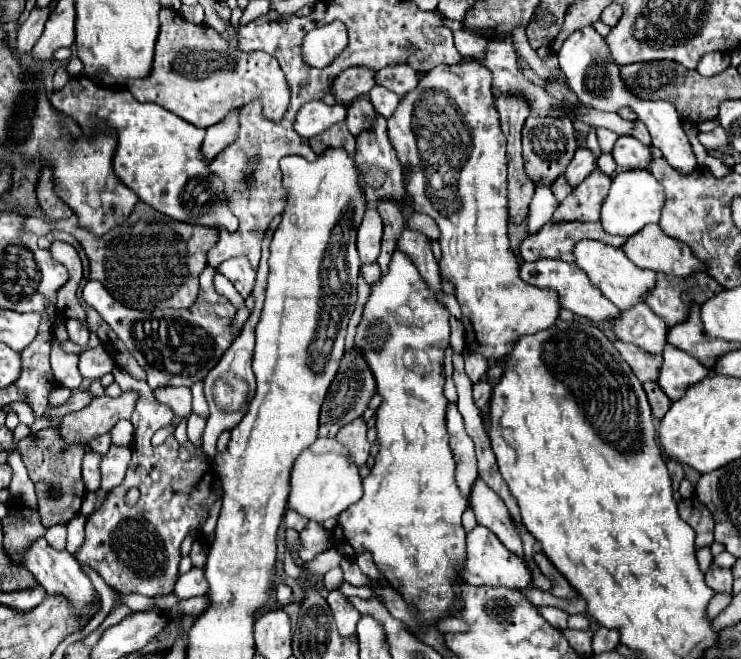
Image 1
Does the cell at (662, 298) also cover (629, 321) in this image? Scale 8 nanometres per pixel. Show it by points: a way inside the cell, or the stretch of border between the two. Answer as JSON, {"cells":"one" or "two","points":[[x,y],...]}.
{"cells":"two","points":[[645,303],[658,316],[661,316],[666,321],[666,324],[671,325],[671,327]]}

